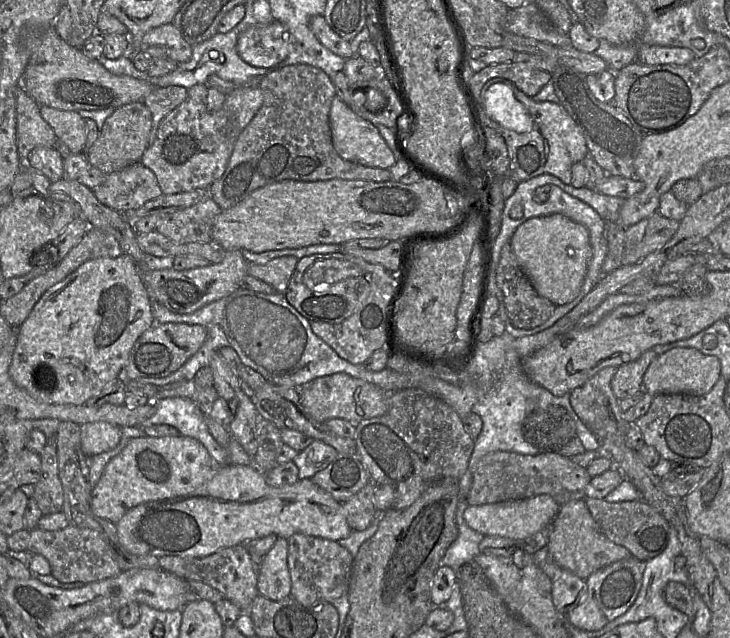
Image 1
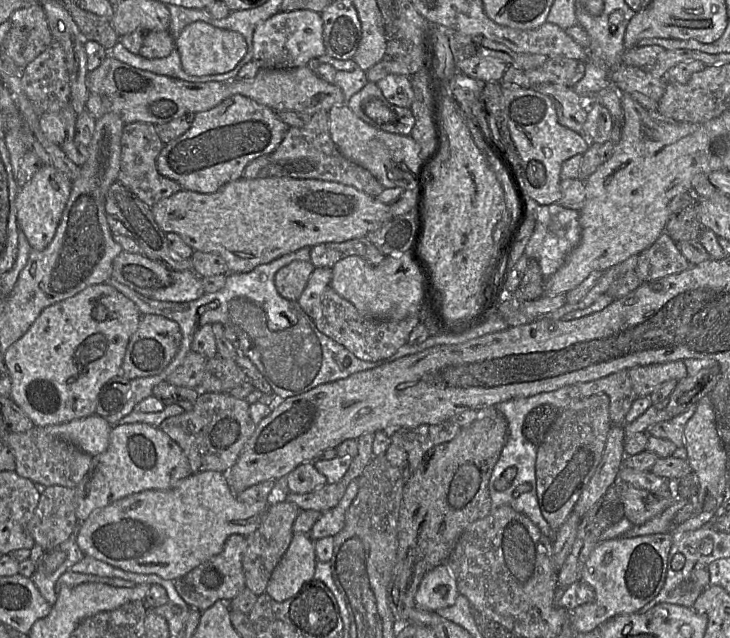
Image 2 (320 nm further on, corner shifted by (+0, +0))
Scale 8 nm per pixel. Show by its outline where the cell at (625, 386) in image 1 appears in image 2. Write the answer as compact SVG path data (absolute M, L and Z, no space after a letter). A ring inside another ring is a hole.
M682 360L636 366L628 370L632 390L636 397L649 397L661 384L669 380L680 381L688 376Z

